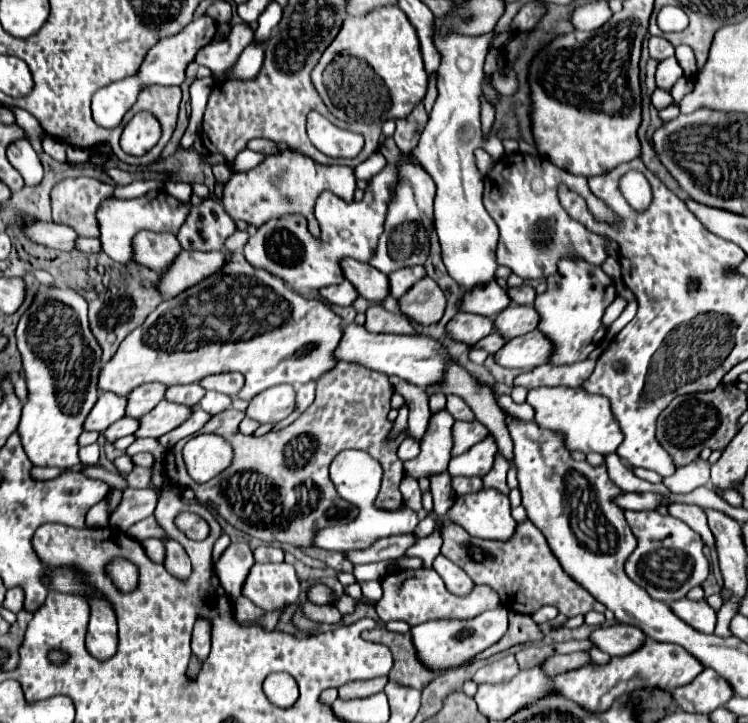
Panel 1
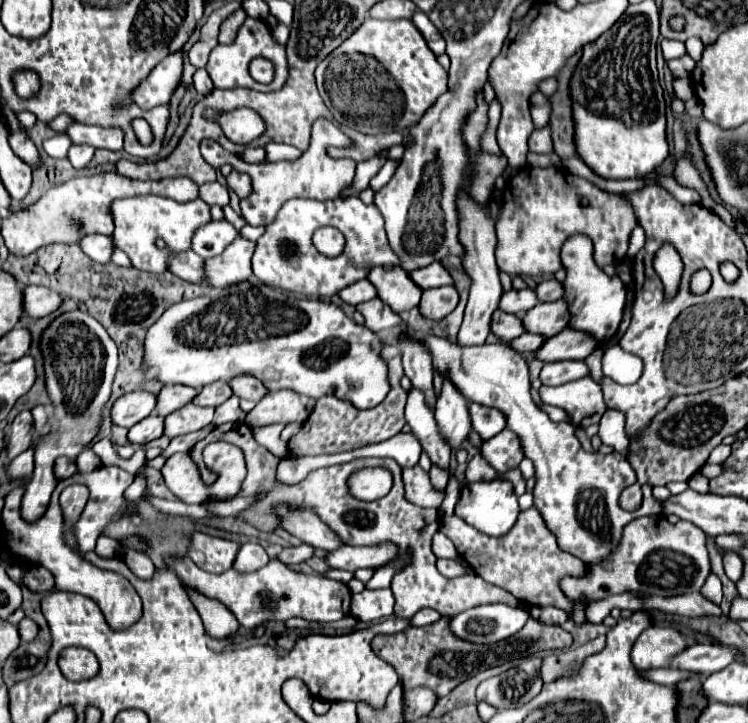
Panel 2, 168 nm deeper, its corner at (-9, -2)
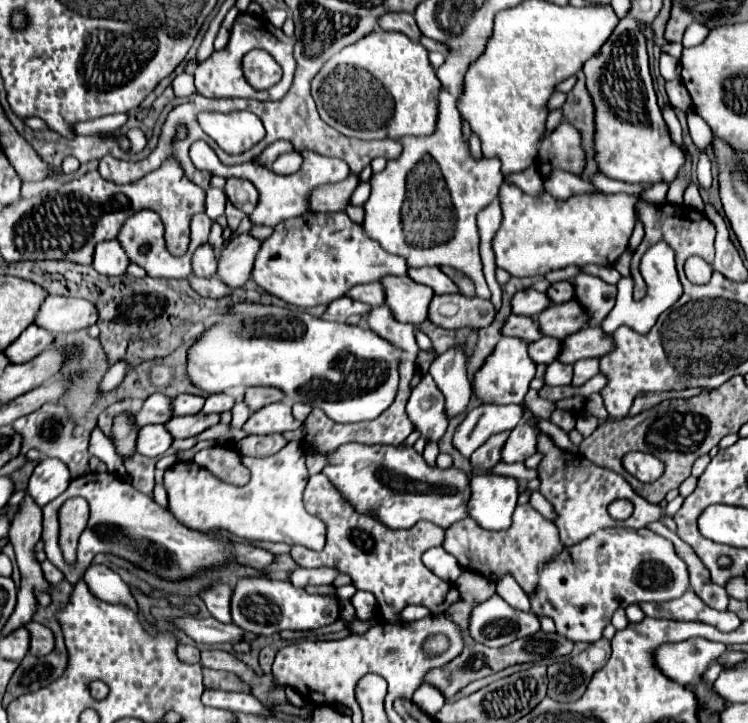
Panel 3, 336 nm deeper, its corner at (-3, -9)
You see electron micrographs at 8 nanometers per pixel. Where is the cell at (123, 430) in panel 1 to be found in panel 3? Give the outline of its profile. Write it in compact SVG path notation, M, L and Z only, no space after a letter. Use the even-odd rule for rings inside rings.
M147 424L139 428L135 448L143 456L161 456L171 446L171 442L173 438L163 424Z

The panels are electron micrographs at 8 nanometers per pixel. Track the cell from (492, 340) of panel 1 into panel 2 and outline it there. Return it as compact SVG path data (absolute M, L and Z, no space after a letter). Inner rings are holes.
M523 333L521 337L517 337L513 343L513 347L521 353L531 353L531 351L537 351L543 343L545 343L547 337L541 337L541 335L535 335L535 333Z

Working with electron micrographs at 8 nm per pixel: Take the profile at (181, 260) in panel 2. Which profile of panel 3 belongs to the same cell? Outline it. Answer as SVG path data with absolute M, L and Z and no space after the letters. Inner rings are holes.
M189 276L189 284L191 288L207 298L221 298L225 294L231 292L231 288L227 288L217 276L213 278L199 278L199 276Z

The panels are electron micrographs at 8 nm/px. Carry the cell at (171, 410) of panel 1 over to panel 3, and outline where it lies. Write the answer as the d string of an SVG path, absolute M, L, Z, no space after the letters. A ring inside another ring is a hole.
M191 414L191 416L173 416L169 422L165 422L165 428L171 432L173 438L189 438L197 436L205 428L219 422L219 414Z

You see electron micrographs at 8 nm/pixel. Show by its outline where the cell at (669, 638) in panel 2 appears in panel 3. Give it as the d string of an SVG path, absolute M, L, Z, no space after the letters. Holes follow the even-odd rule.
M689 638L683 642L661 644L655 648L655 666L677 684L693 684L701 678L707 666L725 652L725 644L705 638Z

